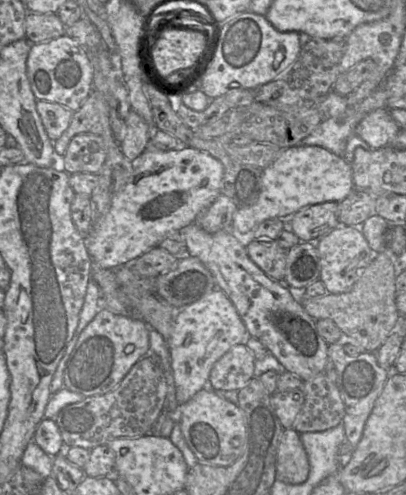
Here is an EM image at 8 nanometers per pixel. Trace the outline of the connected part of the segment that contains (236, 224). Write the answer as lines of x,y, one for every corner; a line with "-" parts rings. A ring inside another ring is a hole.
295,145
283,149
278,157
263,168
261,191
257,201
250,206
239,207
233,215
231,231
241,233
253,231
261,222
272,219
288,219
301,209
324,202
340,202
354,187
352,167
344,157
338,156
321,146

